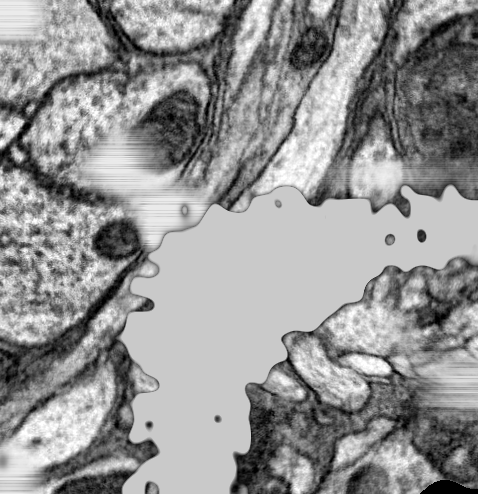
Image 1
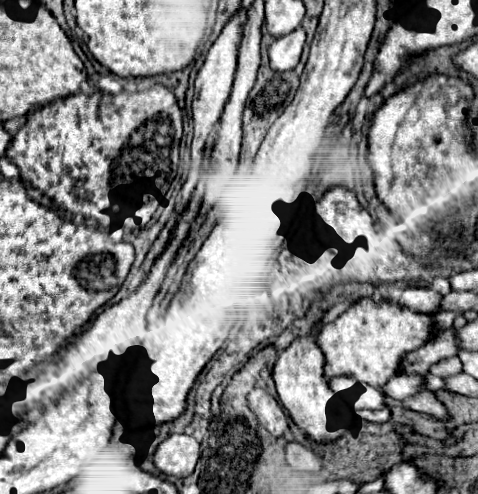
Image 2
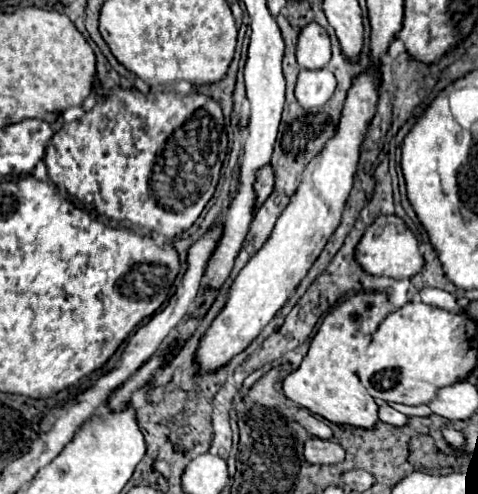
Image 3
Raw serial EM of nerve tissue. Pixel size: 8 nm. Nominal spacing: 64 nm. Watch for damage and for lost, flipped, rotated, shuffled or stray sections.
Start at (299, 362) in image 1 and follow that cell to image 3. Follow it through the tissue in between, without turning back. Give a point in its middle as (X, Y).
(328, 383)

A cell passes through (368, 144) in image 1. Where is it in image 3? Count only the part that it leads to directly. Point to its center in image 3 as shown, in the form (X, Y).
(387, 250)

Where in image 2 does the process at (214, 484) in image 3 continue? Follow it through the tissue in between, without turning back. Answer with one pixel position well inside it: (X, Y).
(178, 455)

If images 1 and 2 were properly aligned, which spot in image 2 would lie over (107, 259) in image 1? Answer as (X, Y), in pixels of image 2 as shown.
(82, 292)

